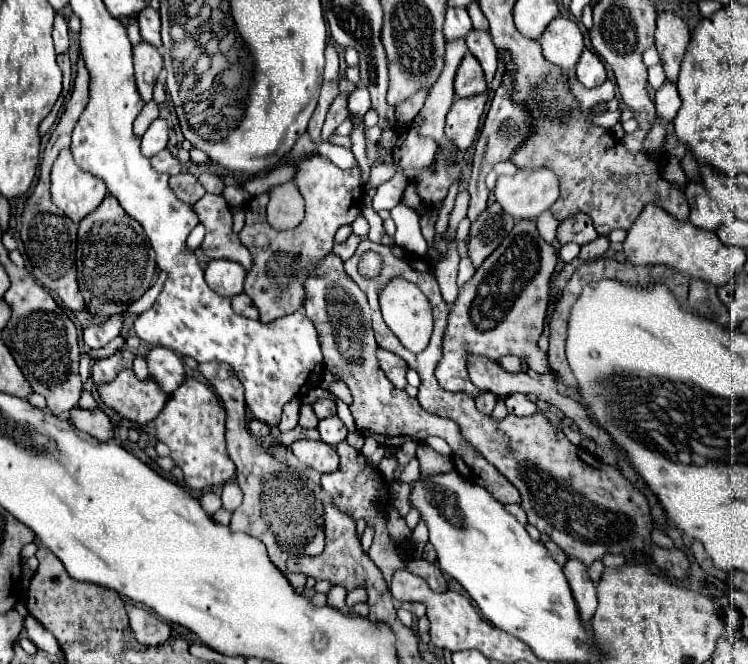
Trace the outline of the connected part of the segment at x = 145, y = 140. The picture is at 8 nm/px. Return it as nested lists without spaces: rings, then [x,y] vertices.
[[[159,117],[149,125],[145,135],[141,137],[141,151],[145,157],[153,157],[155,153],[167,147],[167,141],[169,141],[169,127],[167,121]]]

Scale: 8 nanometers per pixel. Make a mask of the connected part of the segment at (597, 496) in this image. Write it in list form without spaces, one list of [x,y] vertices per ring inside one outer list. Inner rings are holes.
[[[363,239],[351,259],[345,261],[347,275],[361,287],[361,291],[367,295],[373,317],[371,327],[375,331],[375,341],[381,349],[387,349],[407,361],[411,369],[415,369],[421,377],[419,385],[419,403],[429,413],[449,417],[457,421],[461,427],[461,433],[475,449],[485,455],[485,459],[495,465],[521,493],[521,507],[527,513],[527,521],[535,525],[541,533],[549,535],[569,557],[581,559],[585,565],[591,565],[595,559],[603,559],[605,553],[621,553],[631,555],[633,551],[645,551],[651,555],[651,559],[657,563],[659,569],[667,571],[673,577],[685,577],[689,569],[687,555],[677,549],[663,549],[651,541],[651,529],[653,529],[653,517],[649,513],[649,503],[641,491],[637,491],[629,479],[623,477],[623,473],[607,463],[601,463],[595,455],[587,453],[585,449],[573,445],[561,429],[555,429],[555,425],[543,417],[543,415],[529,415],[529,417],[517,417],[507,415],[501,421],[495,421],[491,415],[483,415],[475,407],[475,399],[467,393],[453,393],[441,389],[441,385],[435,379],[435,367],[441,361],[441,345],[443,345],[443,333],[447,327],[447,317],[451,307],[443,301],[439,283],[435,279],[433,267],[423,261],[421,255],[413,255],[411,251],[399,247],[399,245],[377,245],[369,239]],[[365,251],[377,251],[383,257],[383,271],[377,279],[363,279],[357,273],[357,261],[359,253]],[[403,277],[411,283],[415,283],[431,301],[433,305],[433,335],[425,351],[411,353],[407,351],[401,341],[393,335],[393,331],[385,325],[381,311],[379,311],[379,287],[385,287],[391,279]]]

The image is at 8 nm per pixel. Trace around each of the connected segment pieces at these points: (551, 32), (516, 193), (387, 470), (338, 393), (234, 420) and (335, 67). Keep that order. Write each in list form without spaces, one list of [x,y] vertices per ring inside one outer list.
[[[555,17],[541,35],[539,43],[543,49],[543,57],[563,71],[573,69],[579,61],[581,51],[585,49],[583,35],[577,23],[567,17]]]
[[[549,169],[539,171],[517,171],[507,177],[501,175],[495,185],[497,203],[513,219],[535,221],[543,211],[547,211],[559,197],[557,175]]]
[[[385,457],[385,459],[381,459],[381,463],[379,463],[379,471],[383,473],[385,481],[393,481],[395,467],[397,467],[397,459],[395,459],[395,457]]]
[[[343,381],[331,383],[331,385],[329,385],[329,391],[331,391],[331,393],[335,393],[335,397],[343,399],[347,405],[351,405],[351,389],[349,389]]]
[[[213,361],[201,363],[199,373],[213,385],[217,395],[223,399],[227,409],[227,449],[237,465],[237,483],[241,487],[243,503],[235,509],[231,519],[233,531],[243,531],[265,543],[269,559],[289,577],[297,591],[305,589],[307,577],[303,573],[287,571],[287,559],[297,559],[303,555],[317,557],[325,547],[325,527],[323,527],[323,489],[319,485],[319,473],[309,467],[289,467],[277,461],[261,443],[249,433],[245,421],[245,401],[243,385],[229,369],[229,365]]]
[[[327,45],[327,49],[325,49],[325,81],[335,81],[339,77],[339,59],[337,59],[337,51],[331,47],[331,45]]]

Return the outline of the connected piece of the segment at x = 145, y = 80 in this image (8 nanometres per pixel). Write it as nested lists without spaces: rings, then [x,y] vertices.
[[[145,41],[133,47],[133,57],[135,57],[135,77],[137,77],[139,95],[143,101],[151,101],[155,81],[163,69],[163,57],[157,47]]]

